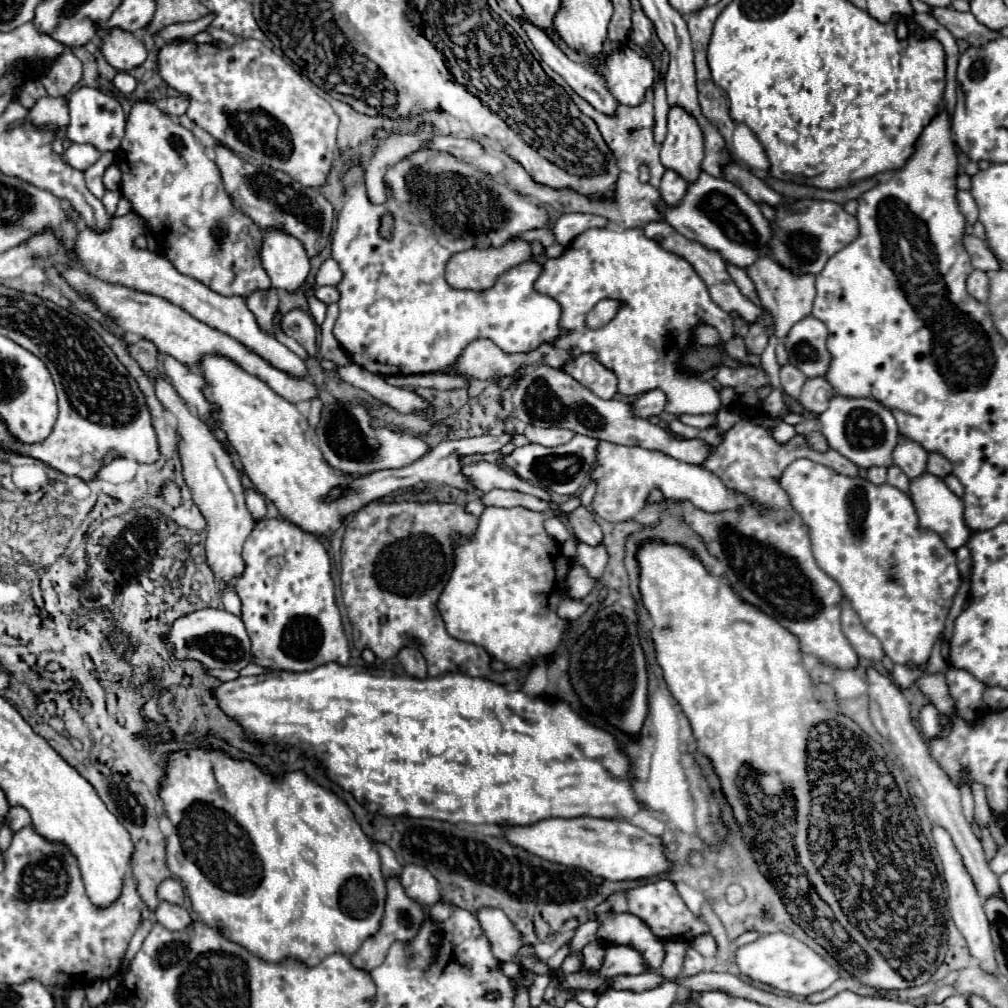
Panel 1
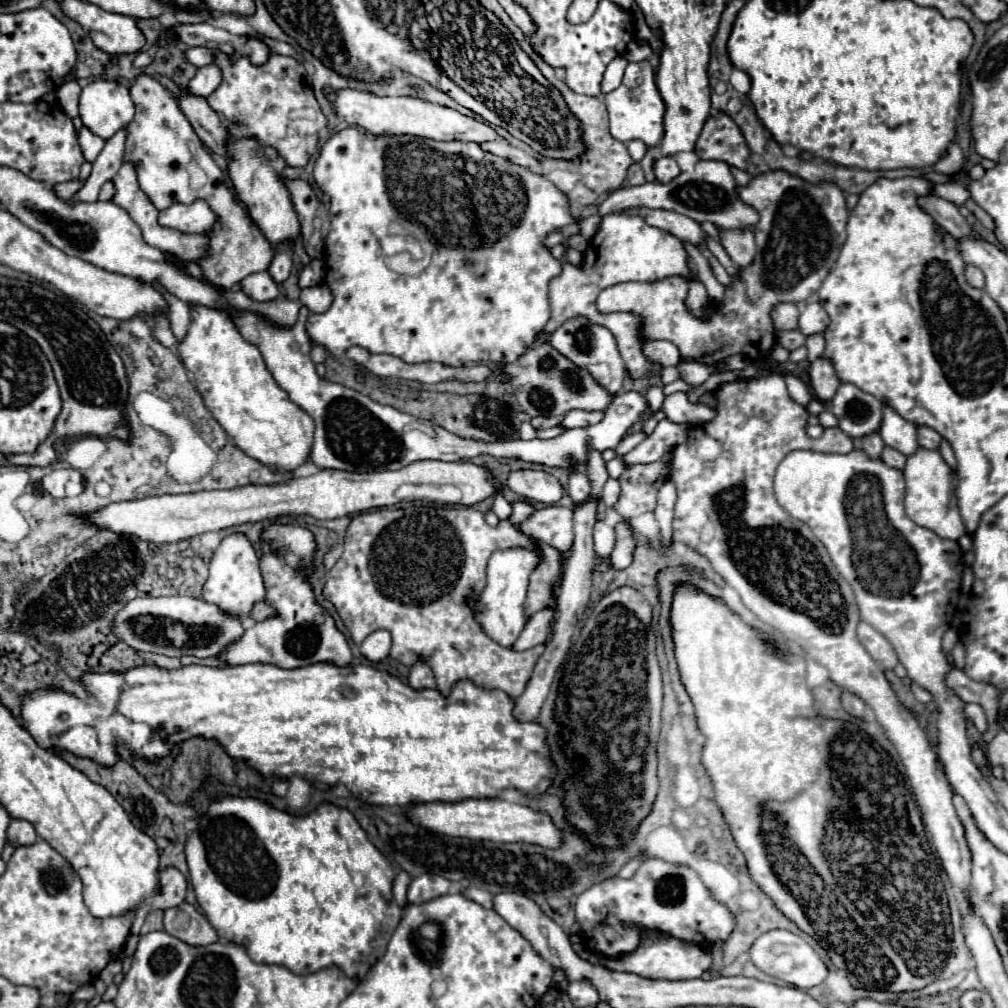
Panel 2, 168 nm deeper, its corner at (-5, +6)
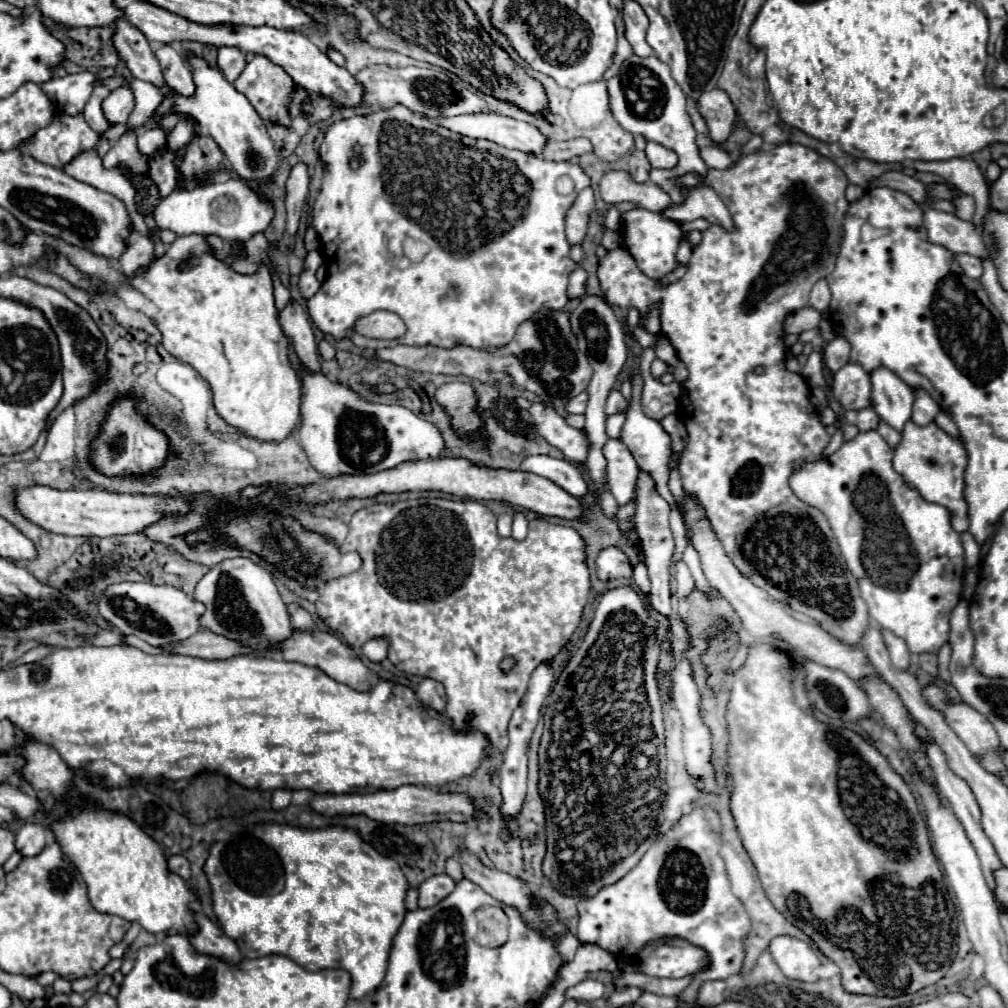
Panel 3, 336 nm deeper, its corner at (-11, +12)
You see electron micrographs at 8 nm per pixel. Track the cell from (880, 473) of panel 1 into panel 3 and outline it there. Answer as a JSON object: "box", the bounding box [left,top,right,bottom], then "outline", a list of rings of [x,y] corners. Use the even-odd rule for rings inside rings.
{"box":[844,408,880,432],"outline":[[[862,408],[862,410],[848,410],[844,412],[846,422],[858,426],[858,430],[866,432],[866,430],[876,430],[880,418],[876,416],[876,412],[872,408]]]}

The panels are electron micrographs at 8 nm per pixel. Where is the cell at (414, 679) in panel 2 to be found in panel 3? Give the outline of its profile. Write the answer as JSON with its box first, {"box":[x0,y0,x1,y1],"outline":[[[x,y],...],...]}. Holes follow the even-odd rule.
{"box":[416,678,446,712],"outline":[[[424,678],[416,690],[418,700],[424,704],[424,708],[432,708],[438,712],[444,712],[446,708],[446,694],[444,694],[444,686],[436,680]]]}

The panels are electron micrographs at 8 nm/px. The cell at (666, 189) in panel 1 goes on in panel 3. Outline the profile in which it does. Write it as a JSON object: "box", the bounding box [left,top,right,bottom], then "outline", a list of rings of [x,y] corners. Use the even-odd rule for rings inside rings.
{"box":[646,142,678,168],"outline":[[[646,142],[646,158],[648,162],[652,164],[652,168],[674,168],[678,164],[678,156],[664,148],[662,144],[656,144],[656,142]]]}

